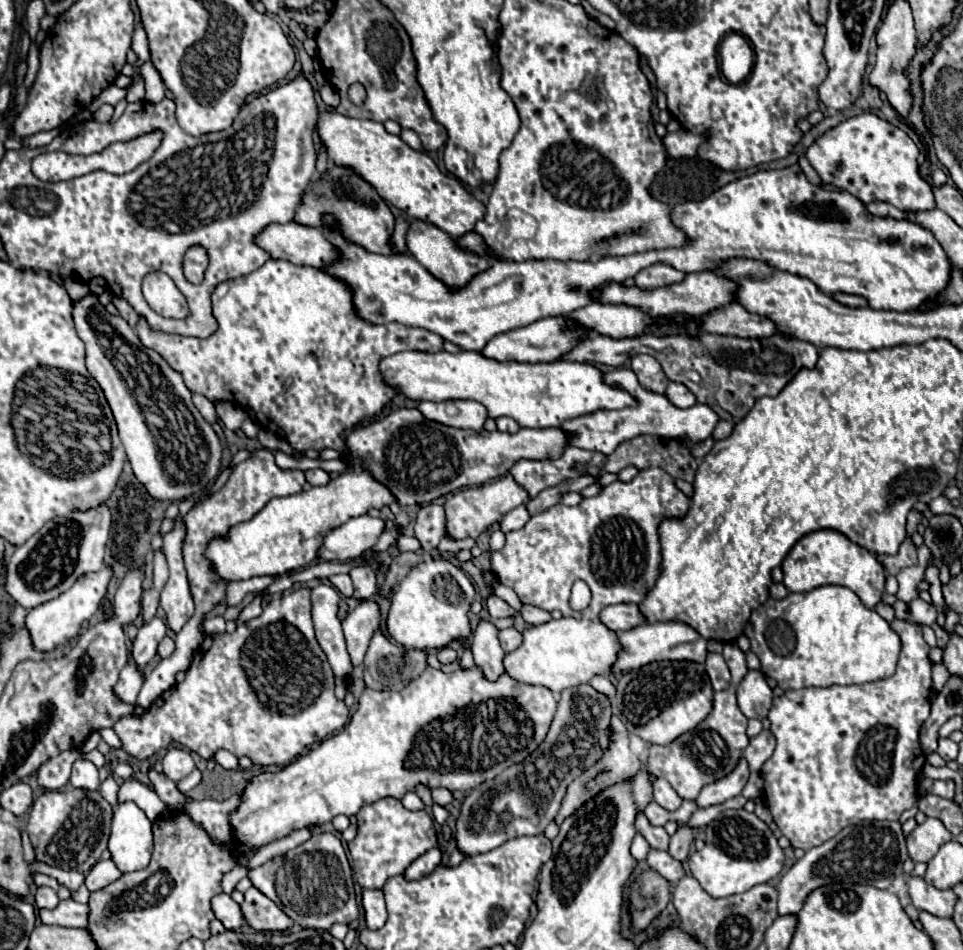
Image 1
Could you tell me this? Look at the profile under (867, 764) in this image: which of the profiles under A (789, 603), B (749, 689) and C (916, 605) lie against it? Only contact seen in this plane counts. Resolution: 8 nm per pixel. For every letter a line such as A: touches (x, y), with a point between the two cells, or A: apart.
A: touches (860, 683)
B: touches (770, 707)
C: touches (910, 623)

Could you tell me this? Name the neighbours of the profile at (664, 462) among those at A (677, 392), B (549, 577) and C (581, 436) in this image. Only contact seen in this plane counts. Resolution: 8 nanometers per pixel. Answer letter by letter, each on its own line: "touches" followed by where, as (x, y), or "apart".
A: apart
B: touches (661, 469)
C: touches (651, 435)

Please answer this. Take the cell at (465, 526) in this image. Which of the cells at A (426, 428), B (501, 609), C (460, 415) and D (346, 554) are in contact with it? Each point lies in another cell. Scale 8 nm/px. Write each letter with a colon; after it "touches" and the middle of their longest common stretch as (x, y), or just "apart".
A: touches (487, 482)
B: apart
C: apart
D: apart

